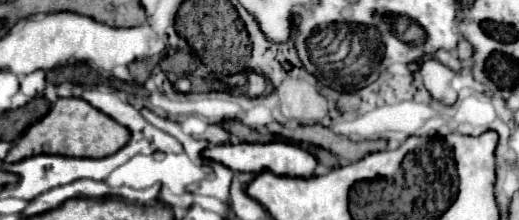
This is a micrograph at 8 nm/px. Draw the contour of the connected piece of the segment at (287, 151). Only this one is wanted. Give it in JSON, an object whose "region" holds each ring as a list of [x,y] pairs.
{"region":[[[238,143],[238,145],[208,145],[202,153],[206,159],[218,161],[226,167],[230,167],[232,171],[240,171],[240,173],[264,173],[264,171],[272,171],[276,175],[286,175],[286,177],[310,177],[314,175],[314,169],[318,165],[316,157],[304,149],[300,149],[298,145],[292,143]]]}

